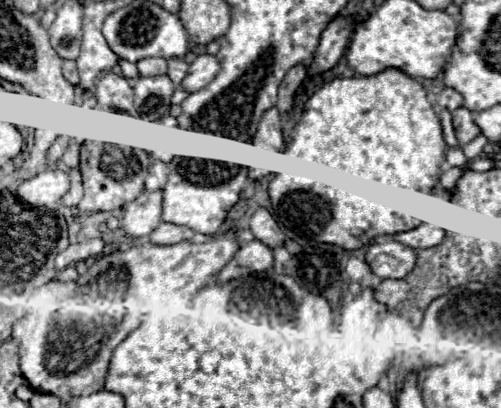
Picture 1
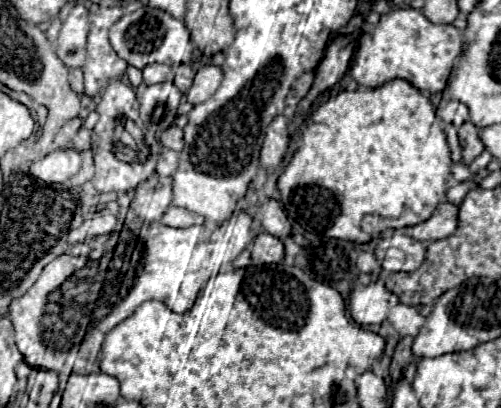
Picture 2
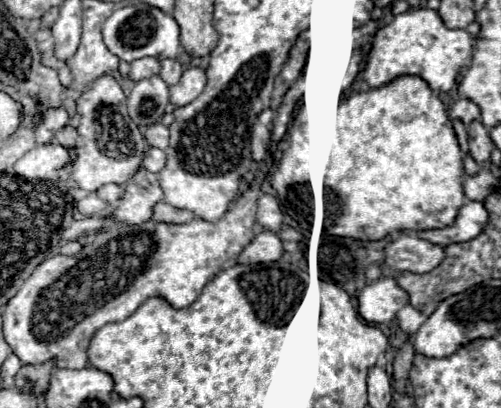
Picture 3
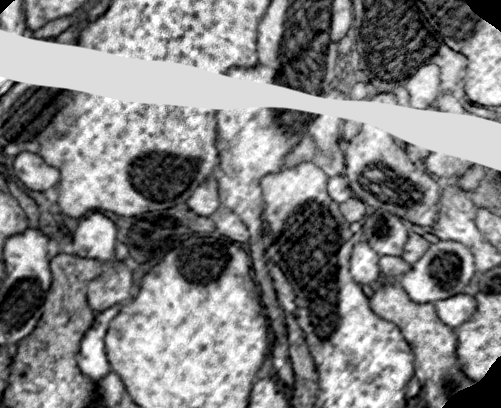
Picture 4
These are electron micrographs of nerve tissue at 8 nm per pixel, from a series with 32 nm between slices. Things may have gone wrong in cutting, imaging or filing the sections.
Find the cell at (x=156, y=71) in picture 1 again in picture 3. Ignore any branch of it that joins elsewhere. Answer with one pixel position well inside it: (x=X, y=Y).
(x=141, y=70)

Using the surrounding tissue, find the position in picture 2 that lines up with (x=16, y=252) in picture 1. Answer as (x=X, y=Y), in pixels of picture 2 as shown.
(x=30, y=226)

